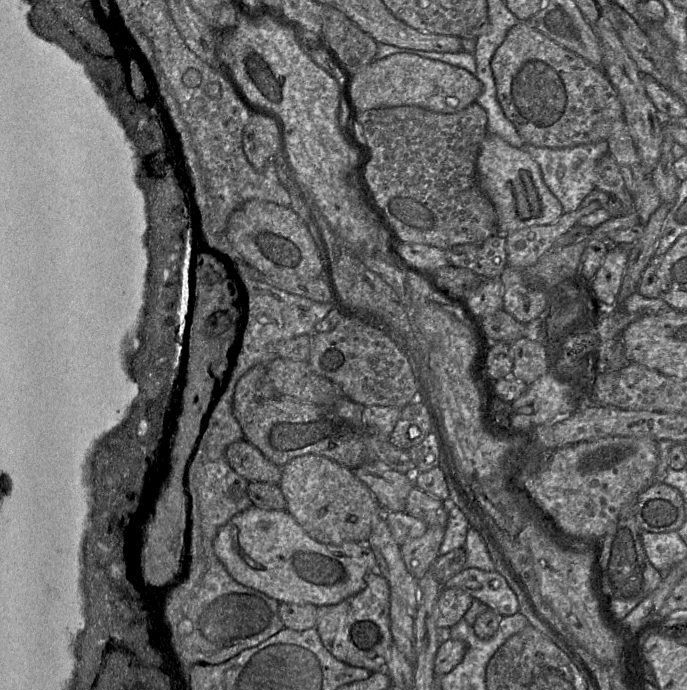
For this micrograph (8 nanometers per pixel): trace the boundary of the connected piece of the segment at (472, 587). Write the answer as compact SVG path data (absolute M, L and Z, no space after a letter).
M464 568L443 584L443 588L461 589L501 616L519 612L515 593L498 572Z

